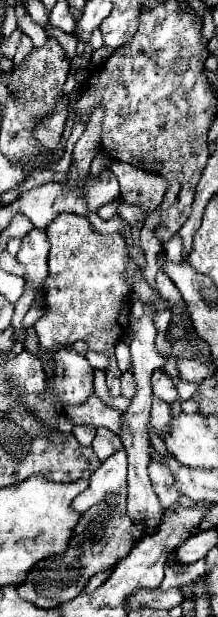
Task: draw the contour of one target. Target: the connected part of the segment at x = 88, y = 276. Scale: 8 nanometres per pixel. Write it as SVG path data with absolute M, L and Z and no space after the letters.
M62 213L48 227L50 241L48 279L42 287L42 319L34 323L42 347L52 349L76 341L86 341L92 351L108 351L110 367L106 369L106 383L112 395L120 395L120 371L114 359L114 341L126 333L126 319L130 313L130 291L122 281L126 269L126 243L114 235L94 231L86 217Z

